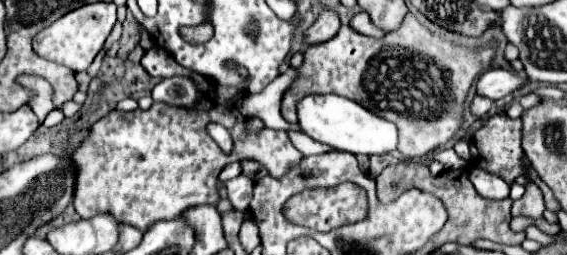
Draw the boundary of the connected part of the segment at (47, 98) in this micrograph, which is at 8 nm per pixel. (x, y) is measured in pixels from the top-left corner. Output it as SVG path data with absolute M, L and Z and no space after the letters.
M21 75L21 77L17 77L17 83L23 89L33 93L33 97L29 99L29 107L39 117L39 121L43 121L45 115L55 109L53 87L49 85L49 81L43 77L37 77L37 75Z

